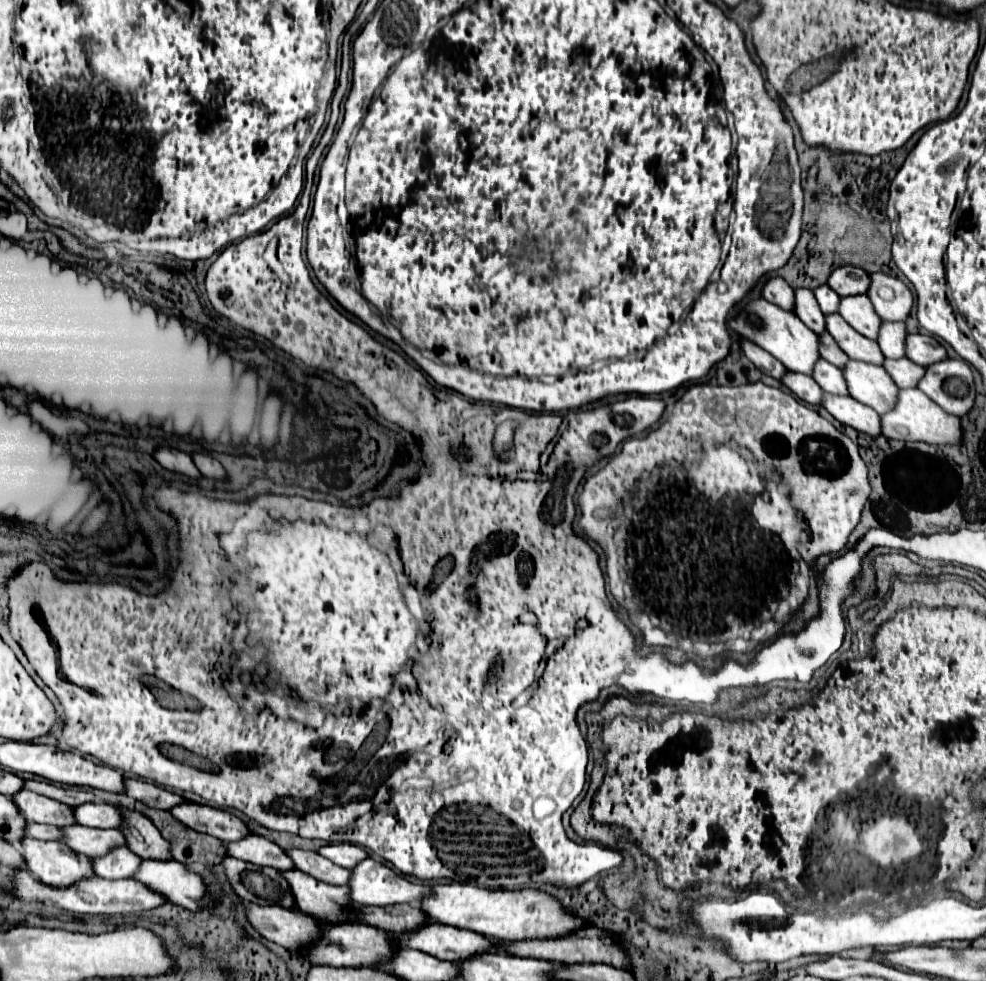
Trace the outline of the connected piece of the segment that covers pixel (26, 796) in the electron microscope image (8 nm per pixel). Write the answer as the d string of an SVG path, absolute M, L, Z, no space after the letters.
M22 790L16 796L12 796L12 800L22 810L22 814L26 816L28 822L40 822L40 824L52 824L52 826L76 824L72 806L66 806L52 798L40 796L32 790Z

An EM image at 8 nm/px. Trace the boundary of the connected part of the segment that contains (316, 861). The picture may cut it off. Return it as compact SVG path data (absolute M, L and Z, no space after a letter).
M288 850L290 858L294 858L294 866L312 878L334 884L334 886L346 886L350 882L350 870L336 866L328 858L312 852L312 850Z

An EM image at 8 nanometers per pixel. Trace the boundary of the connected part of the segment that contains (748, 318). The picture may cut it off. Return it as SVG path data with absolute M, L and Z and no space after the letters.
M764 298L748 300L740 306L736 306L732 330L738 332L740 336L744 336L746 340L762 346L766 352L774 354L774 358L778 358L784 366L788 366L790 372L800 372L800 374L812 376L814 364L820 360L818 334L814 334L810 328L806 328L804 322L796 314L786 312L786 310L766 302Z

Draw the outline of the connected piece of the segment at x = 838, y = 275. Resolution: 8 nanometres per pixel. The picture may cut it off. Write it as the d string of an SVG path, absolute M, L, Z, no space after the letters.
M840 266L828 278L828 286L840 296L856 296L866 294L870 288L870 274L862 268L854 266Z

